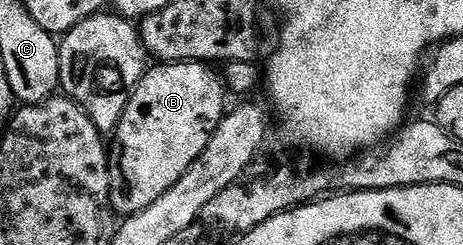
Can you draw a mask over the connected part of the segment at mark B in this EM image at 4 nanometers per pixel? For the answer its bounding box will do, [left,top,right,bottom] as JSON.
[109,62,225,218]

